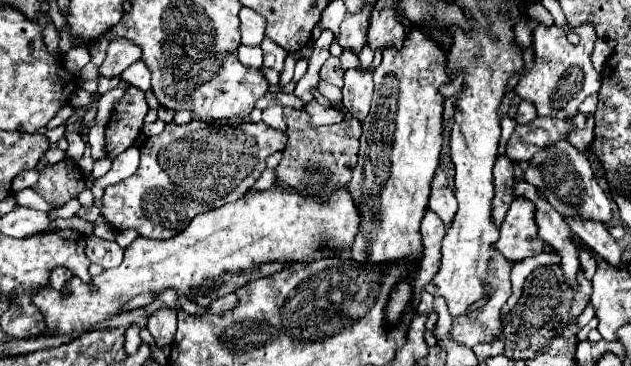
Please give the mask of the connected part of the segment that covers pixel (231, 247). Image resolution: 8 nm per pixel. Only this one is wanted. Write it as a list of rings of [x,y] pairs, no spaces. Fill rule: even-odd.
[[[273,184],[269,190],[251,190],[237,202],[195,216],[191,224],[171,240],[147,240],[139,236],[125,248],[125,260],[117,268],[103,270],[91,278],[89,284],[73,276],[63,292],[47,284],[35,292],[31,300],[43,312],[43,336],[83,334],[93,330],[95,324],[121,314],[131,298],[145,292],[157,298],[165,290],[175,290],[183,298],[191,298],[193,294],[189,290],[201,288],[205,280],[241,274],[243,270],[259,270],[267,262],[303,262],[323,248],[335,248],[337,252],[351,250],[361,220],[347,186],[333,190],[331,200],[325,202],[315,200],[315,196],[303,196],[295,192],[295,188],[283,190],[279,184]]]

